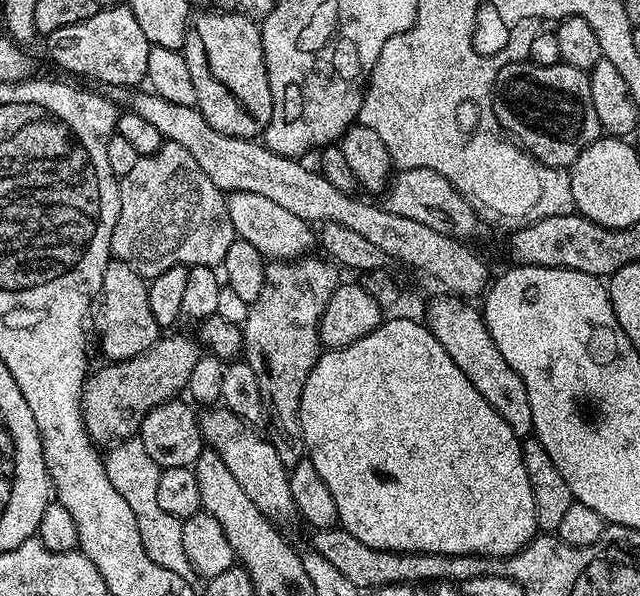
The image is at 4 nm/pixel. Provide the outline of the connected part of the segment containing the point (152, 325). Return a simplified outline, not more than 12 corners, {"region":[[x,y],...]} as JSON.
{"region":[[111,259],[92,309],[103,354],[130,360],[160,338],[150,289]]}

